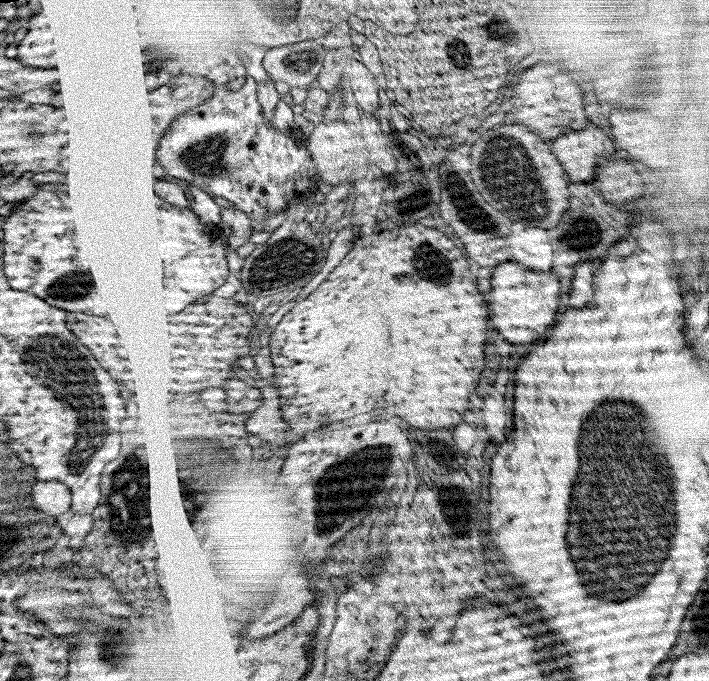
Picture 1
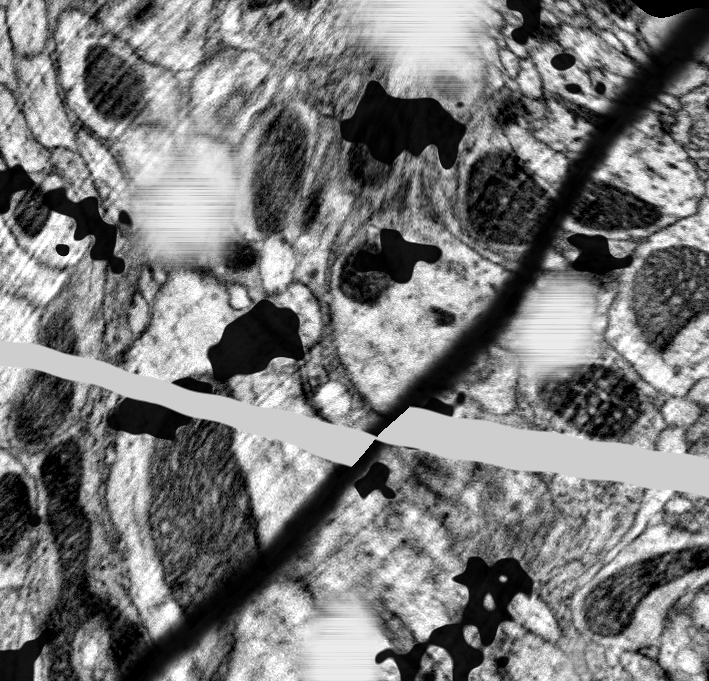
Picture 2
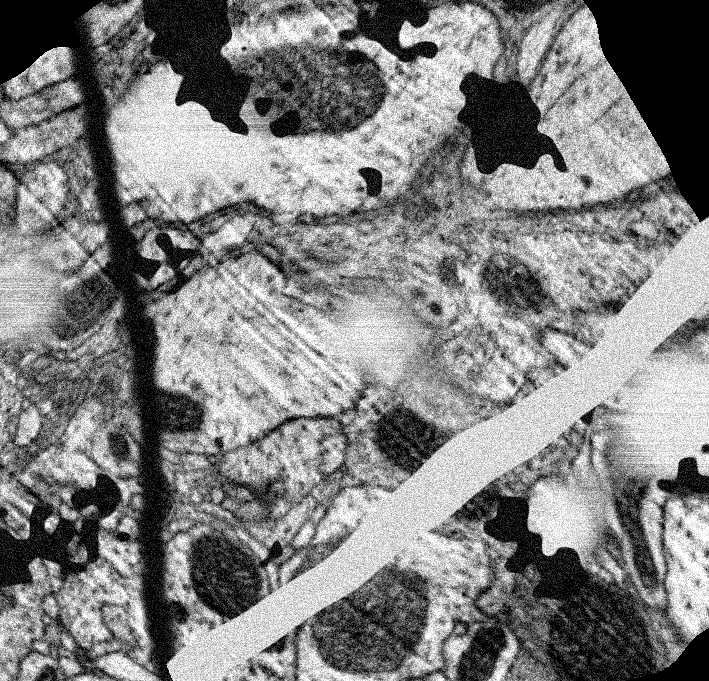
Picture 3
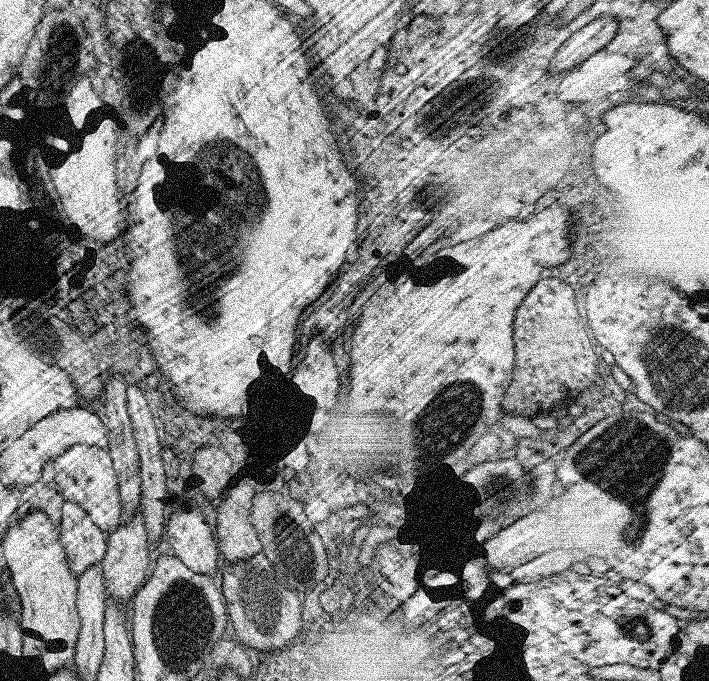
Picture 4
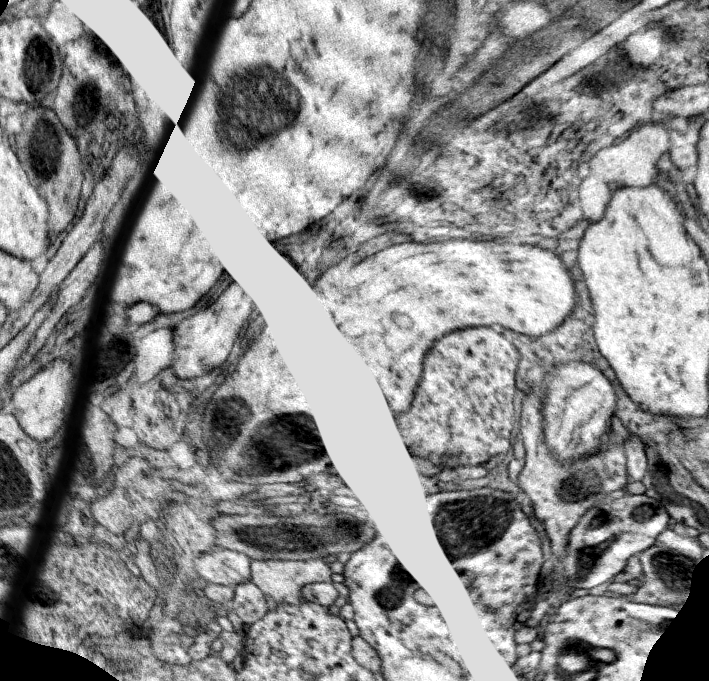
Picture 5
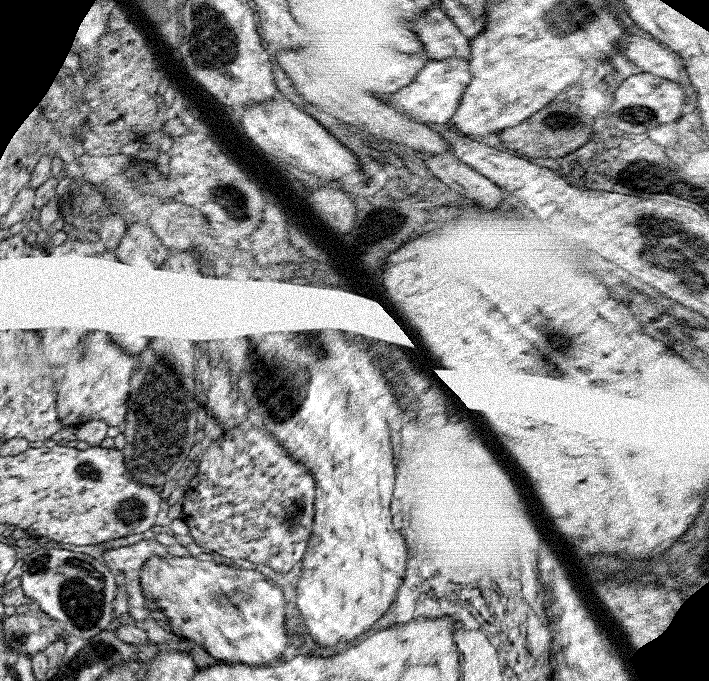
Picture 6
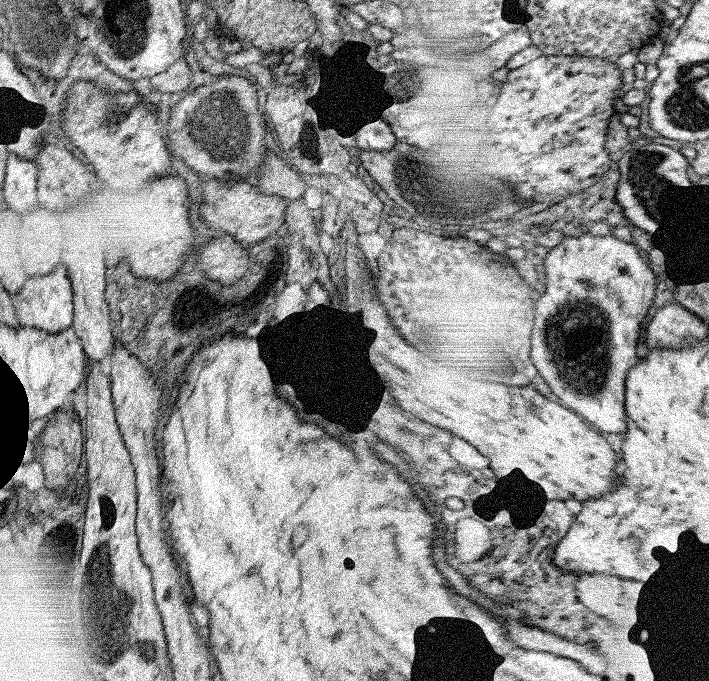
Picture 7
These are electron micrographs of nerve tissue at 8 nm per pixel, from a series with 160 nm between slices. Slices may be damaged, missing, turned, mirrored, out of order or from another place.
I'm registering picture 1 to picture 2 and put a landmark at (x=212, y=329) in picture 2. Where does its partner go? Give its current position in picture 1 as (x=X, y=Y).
(x=596, y=342)

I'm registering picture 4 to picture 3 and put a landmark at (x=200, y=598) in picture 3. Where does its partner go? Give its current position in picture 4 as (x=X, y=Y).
(x=639, y=490)

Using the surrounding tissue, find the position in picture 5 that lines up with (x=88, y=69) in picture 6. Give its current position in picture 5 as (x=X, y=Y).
(x=77, y=635)

